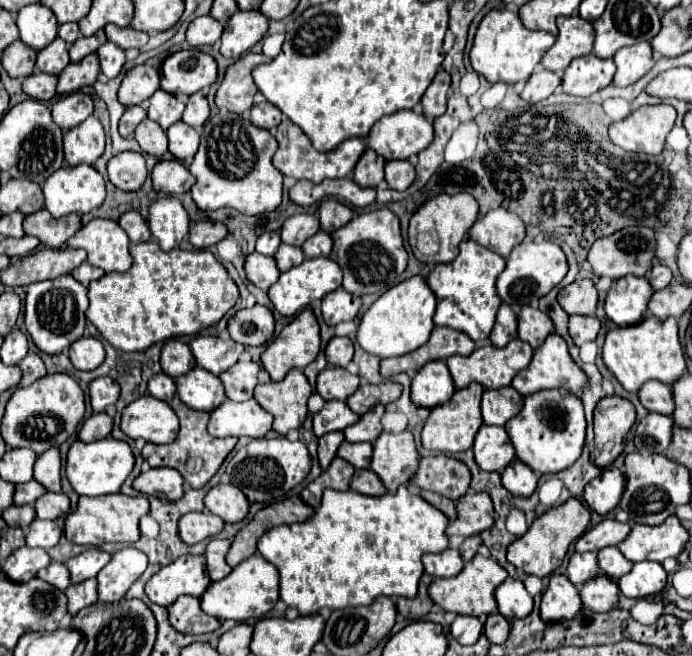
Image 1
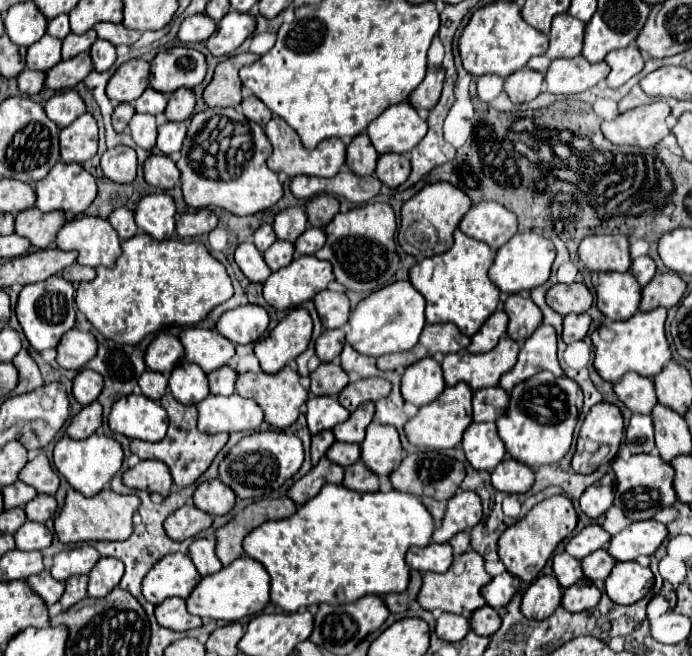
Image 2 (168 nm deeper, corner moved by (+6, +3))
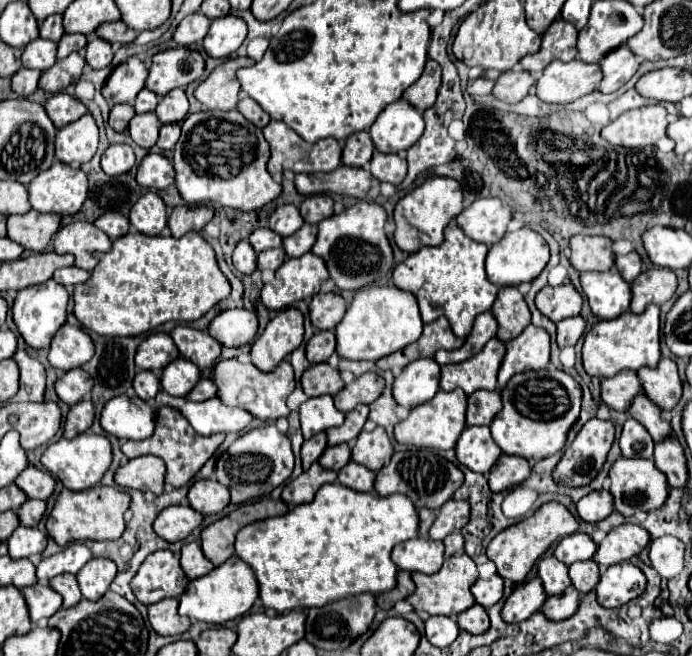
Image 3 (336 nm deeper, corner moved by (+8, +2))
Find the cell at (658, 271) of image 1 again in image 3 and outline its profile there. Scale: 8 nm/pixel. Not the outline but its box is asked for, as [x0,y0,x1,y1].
[614,251,642,283]

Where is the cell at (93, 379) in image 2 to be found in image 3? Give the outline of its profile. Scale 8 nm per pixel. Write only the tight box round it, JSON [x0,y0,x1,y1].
[56,369,92,405]

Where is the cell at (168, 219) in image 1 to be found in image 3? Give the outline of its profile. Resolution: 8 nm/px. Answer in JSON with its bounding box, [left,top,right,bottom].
[128,193,168,235]

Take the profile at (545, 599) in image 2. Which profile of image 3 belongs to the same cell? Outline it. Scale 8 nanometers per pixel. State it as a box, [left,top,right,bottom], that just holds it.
[502,577,546,623]

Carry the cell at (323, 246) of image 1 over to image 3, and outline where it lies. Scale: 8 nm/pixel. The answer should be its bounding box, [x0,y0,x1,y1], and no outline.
[284,223,316,257]

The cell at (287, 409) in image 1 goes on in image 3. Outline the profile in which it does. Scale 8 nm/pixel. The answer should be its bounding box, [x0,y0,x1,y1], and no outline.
[210,359,294,421]

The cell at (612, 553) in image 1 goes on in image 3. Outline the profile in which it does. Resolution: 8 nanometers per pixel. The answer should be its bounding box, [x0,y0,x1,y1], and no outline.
[568,559,600,593]

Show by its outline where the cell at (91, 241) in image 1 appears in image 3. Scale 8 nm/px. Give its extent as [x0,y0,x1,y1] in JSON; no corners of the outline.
[52,221,112,271]

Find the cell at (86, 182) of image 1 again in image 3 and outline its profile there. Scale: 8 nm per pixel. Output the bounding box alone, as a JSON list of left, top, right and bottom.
[28,161,88,215]

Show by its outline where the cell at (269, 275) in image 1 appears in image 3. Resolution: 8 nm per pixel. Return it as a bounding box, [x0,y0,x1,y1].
[232,239,256,275]

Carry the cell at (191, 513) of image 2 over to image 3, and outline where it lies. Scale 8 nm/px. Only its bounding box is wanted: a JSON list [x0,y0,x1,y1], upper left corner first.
[154,505,202,543]

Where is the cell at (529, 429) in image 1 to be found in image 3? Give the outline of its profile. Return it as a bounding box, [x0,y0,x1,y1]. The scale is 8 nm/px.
[490,365,582,461]

